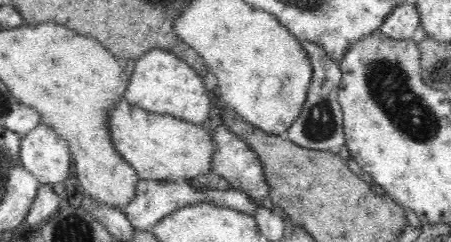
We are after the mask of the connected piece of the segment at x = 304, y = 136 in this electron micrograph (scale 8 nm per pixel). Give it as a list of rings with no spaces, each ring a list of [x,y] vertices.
[[[299,39],[299,42],[311,62],[313,73],[303,112],[300,113],[299,119],[287,129],[287,139],[305,149],[331,152],[337,155],[341,151],[341,147],[345,145],[343,115],[338,102],[338,89],[342,80],[339,62],[328,55],[322,45],[304,39],[303,41]]]

